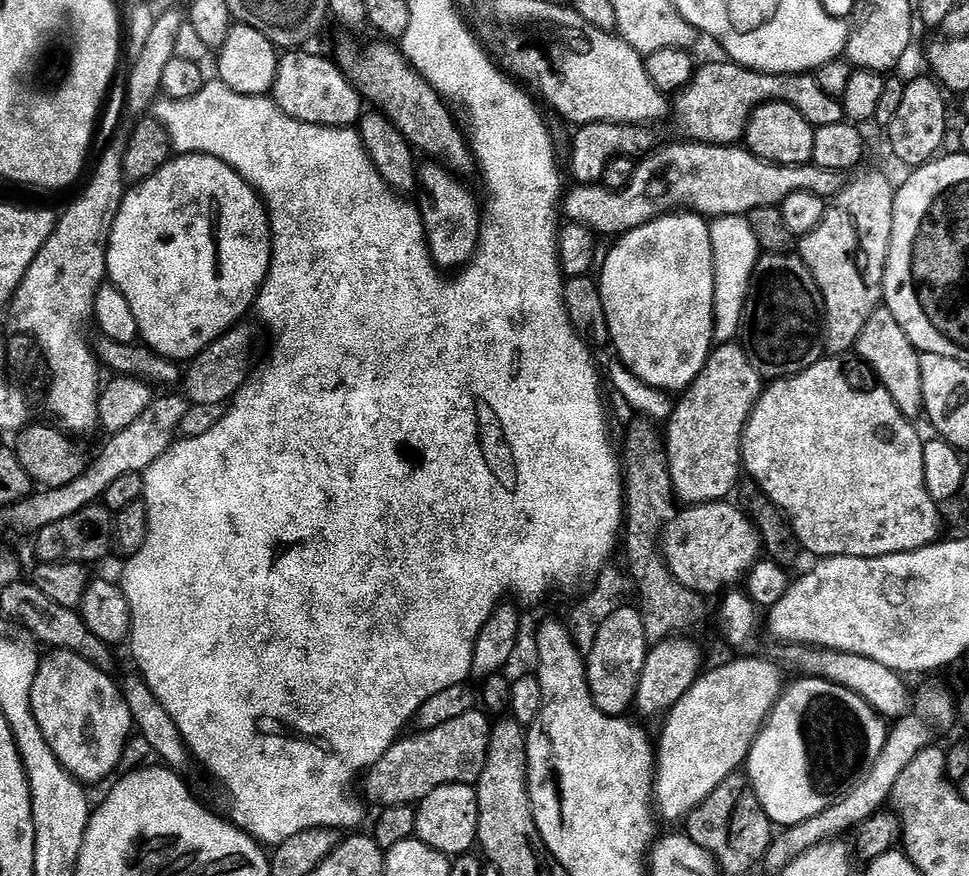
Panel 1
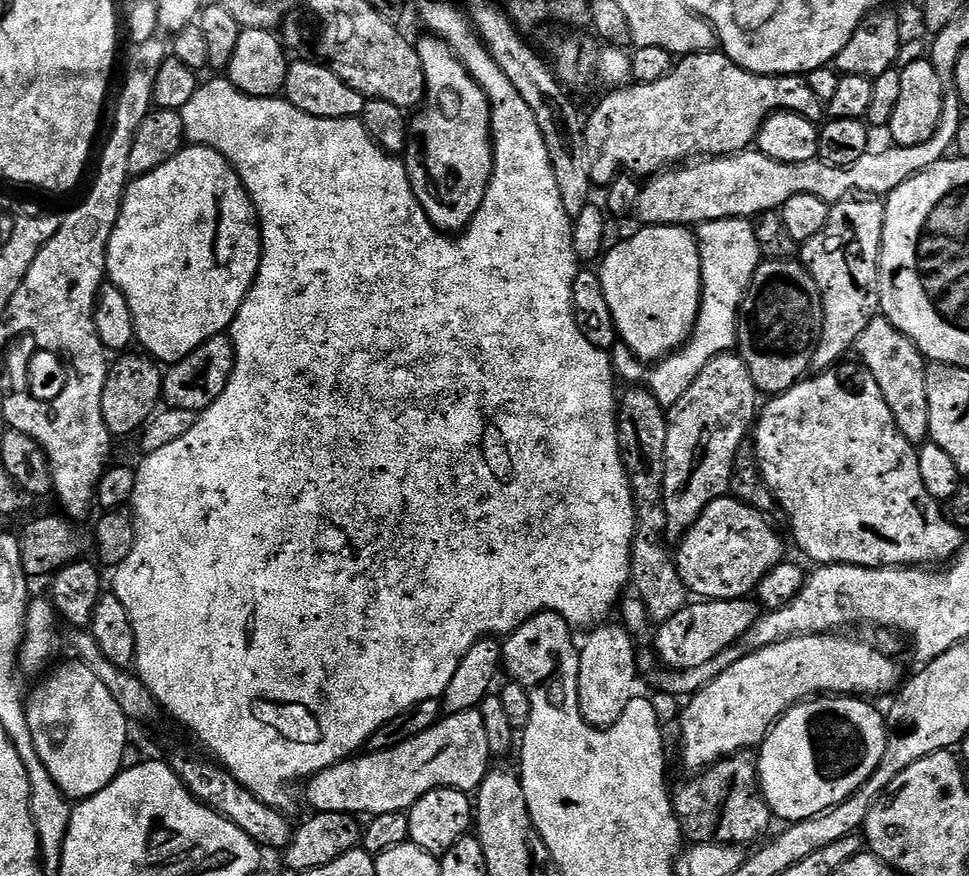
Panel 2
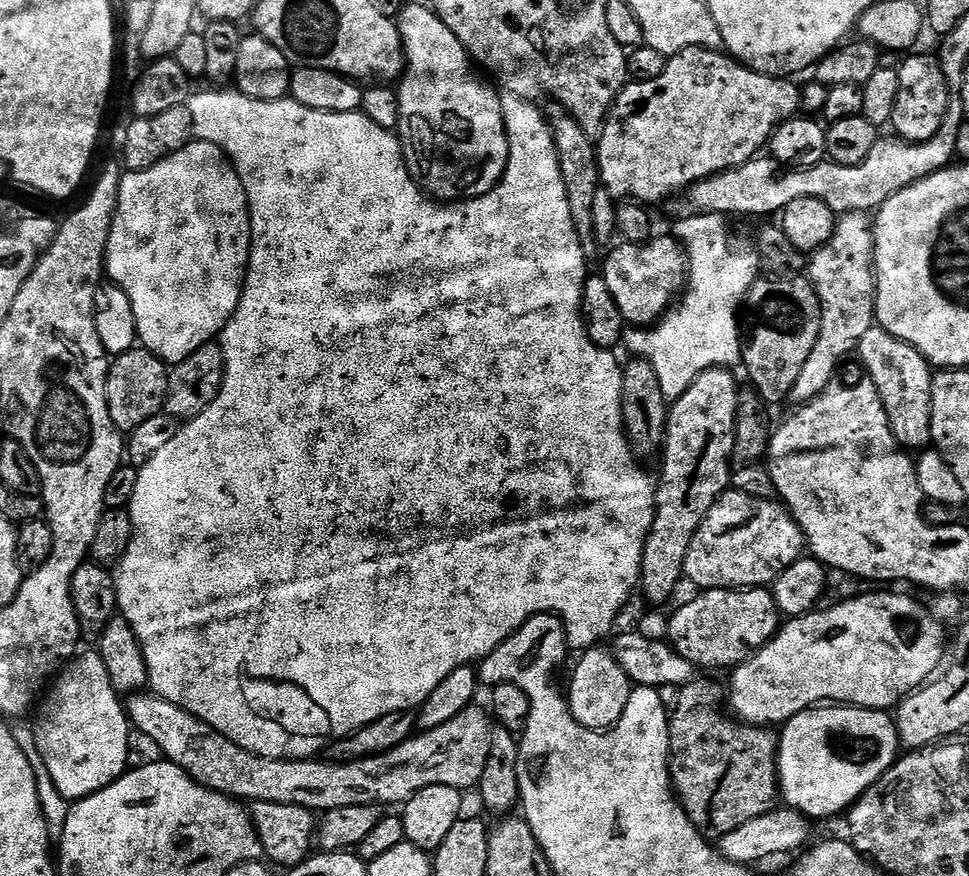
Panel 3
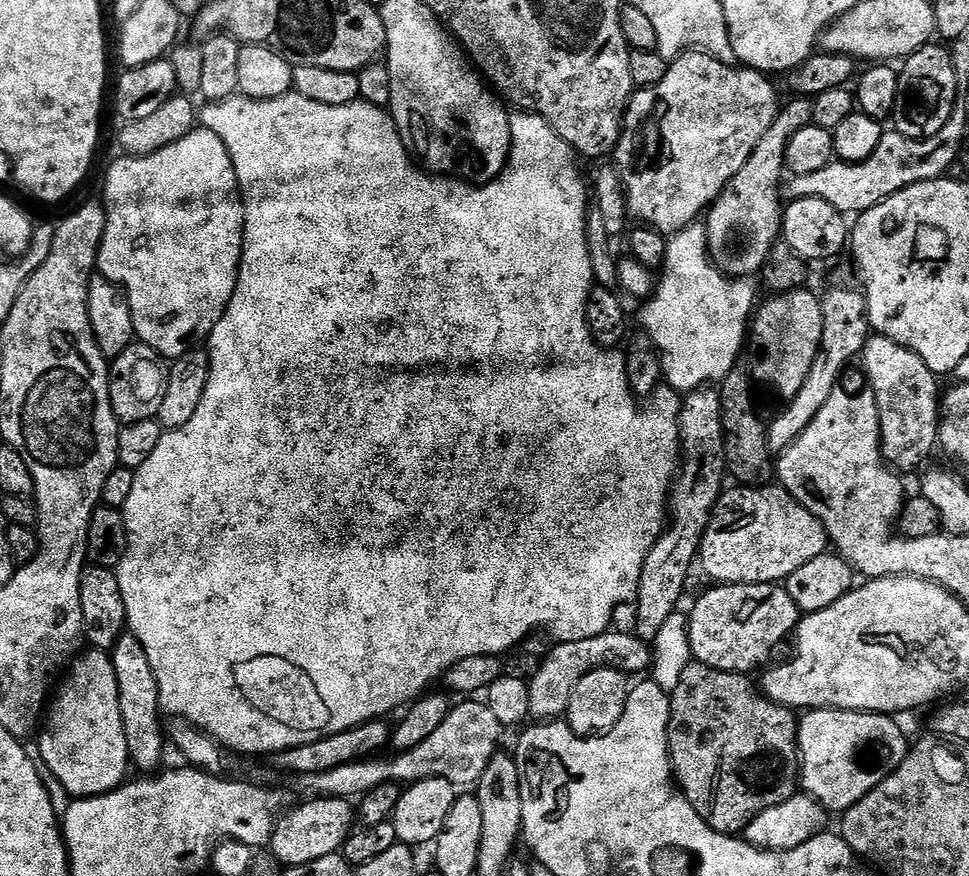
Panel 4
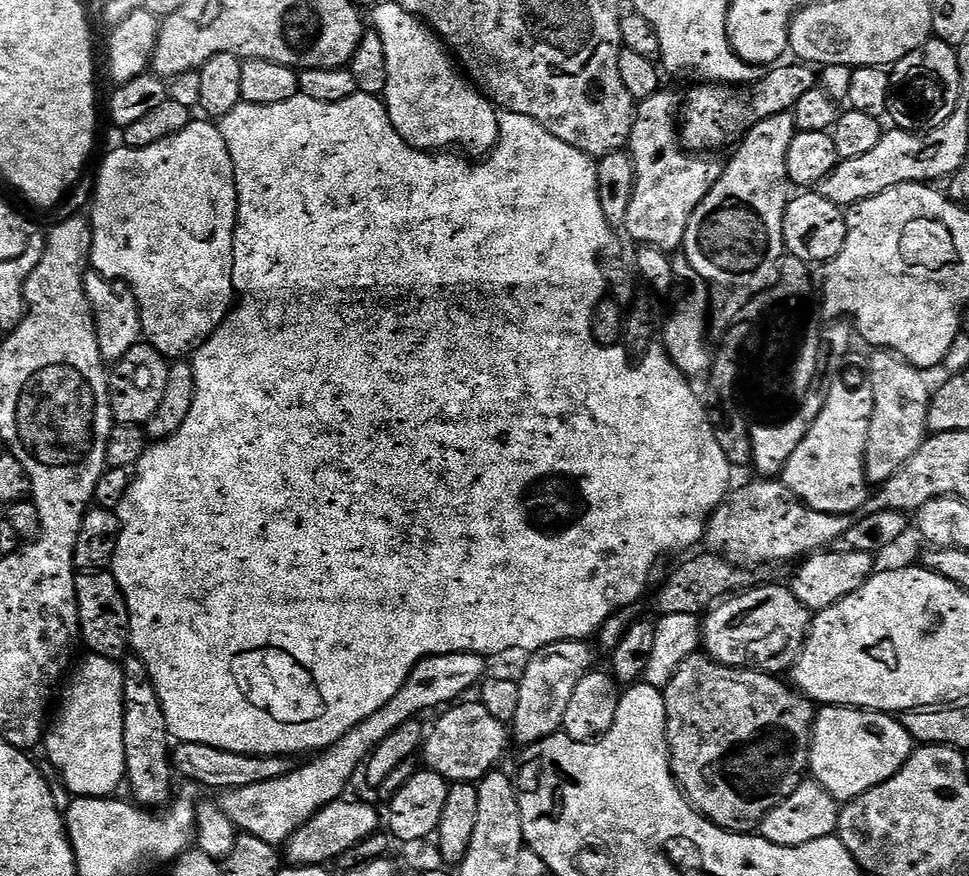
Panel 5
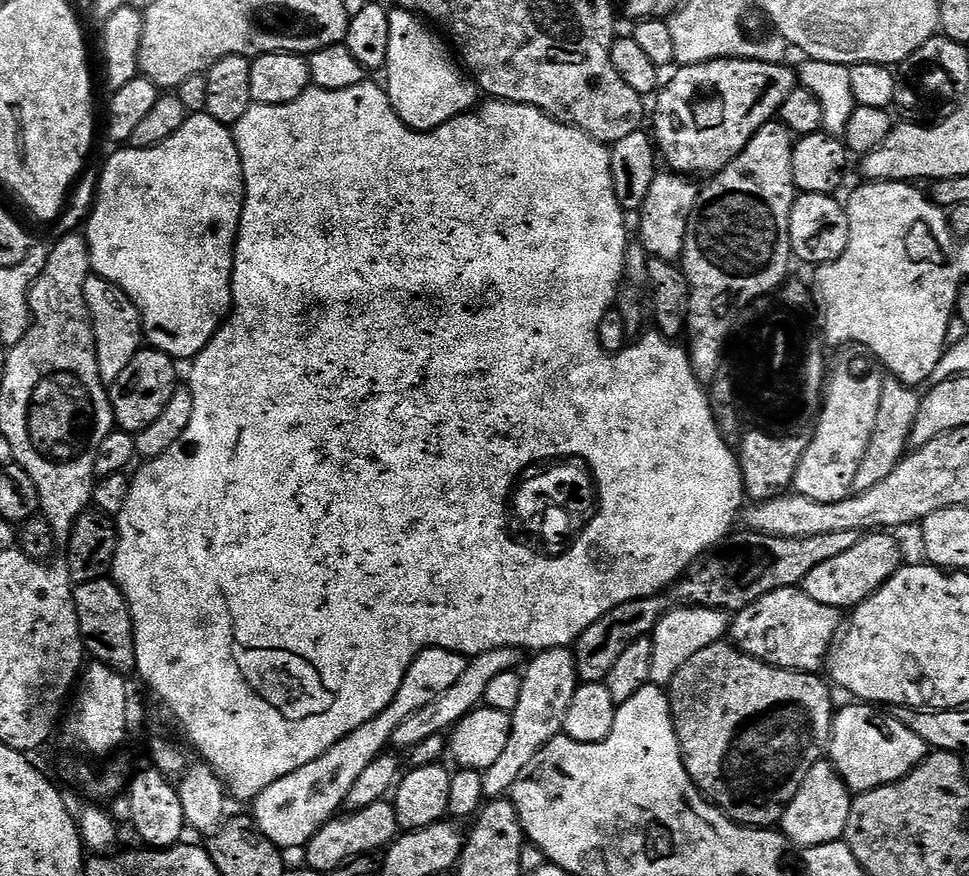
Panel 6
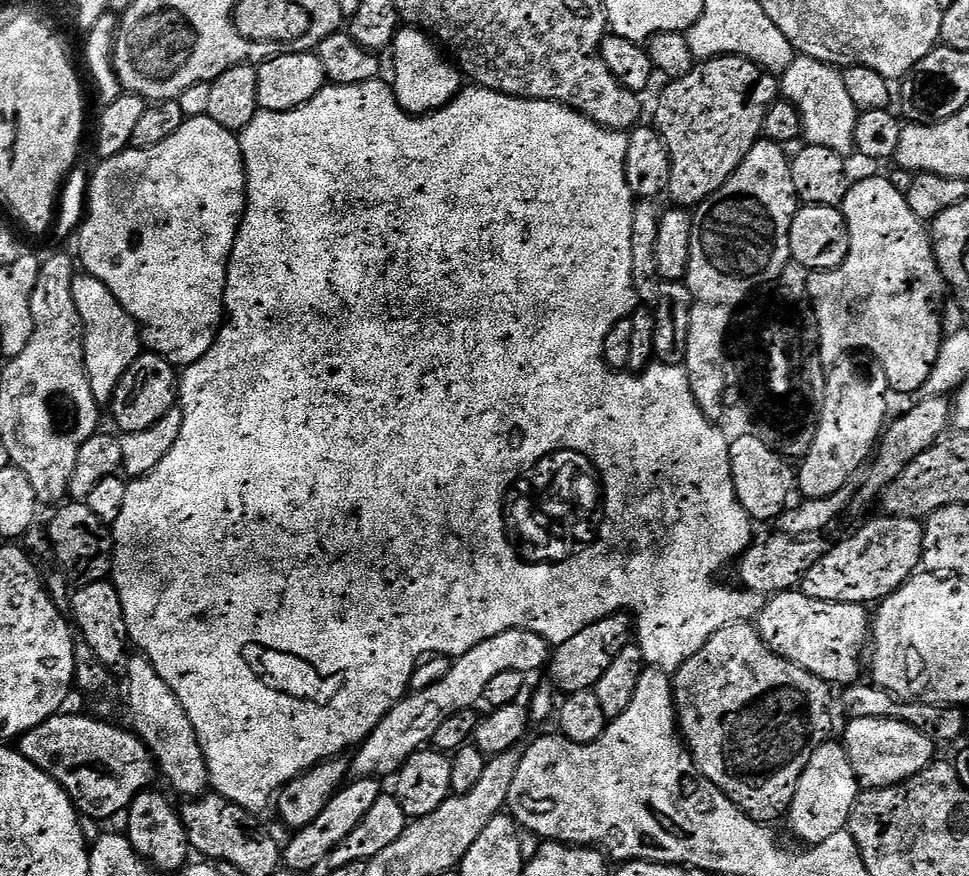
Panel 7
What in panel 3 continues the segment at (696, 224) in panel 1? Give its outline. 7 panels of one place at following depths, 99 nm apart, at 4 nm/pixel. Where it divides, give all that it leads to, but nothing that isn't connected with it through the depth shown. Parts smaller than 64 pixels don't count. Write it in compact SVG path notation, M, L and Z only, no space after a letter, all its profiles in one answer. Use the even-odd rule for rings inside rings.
M657 235L646 244L621 243L621 248L613 247L602 268L606 286L618 302L625 321L632 326L651 326L677 303L688 283L688 256L680 241L671 235Z

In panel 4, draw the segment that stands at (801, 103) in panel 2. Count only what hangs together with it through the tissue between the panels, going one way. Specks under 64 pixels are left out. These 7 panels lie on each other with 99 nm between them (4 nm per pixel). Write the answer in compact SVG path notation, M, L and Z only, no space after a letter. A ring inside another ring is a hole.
M689 50L680 53L675 60L669 63L666 70L666 78L658 82L658 86L649 88L636 88L632 97L628 99L628 107L624 109L624 122L620 125L620 137L616 143L614 153L614 167L620 174L620 181L624 183L624 196L628 199L628 214L633 221L649 228L655 228L657 232L671 234L680 232L686 226L697 223L711 208L712 204L722 194L722 190L750 162L750 154L754 154L754 146L762 140L762 134L770 130L774 118L778 118L782 107L782 99L776 93L776 88L771 84L769 77L763 72L755 72L753 68L737 66L735 63L724 64L718 58L714 58L708 52Z

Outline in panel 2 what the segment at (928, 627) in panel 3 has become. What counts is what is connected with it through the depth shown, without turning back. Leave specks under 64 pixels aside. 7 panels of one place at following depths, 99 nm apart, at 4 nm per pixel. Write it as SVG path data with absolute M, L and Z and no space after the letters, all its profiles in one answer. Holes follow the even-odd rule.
M848 634L792 636L789 640L779 640L777 644L751 652L746 658L742 658L742 662L734 662L734 666L730 666L726 674L718 674L718 678L714 678L710 686L691 697L687 701L688 709L680 716L680 760L689 768L689 773L699 774L727 756L734 756L763 744L772 725L801 700L816 698L821 694L876 698L872 696L880 696L888 691L891 693L902 680L895 662L890 657L883 656L878 649L871 648L866 641L844 635Z

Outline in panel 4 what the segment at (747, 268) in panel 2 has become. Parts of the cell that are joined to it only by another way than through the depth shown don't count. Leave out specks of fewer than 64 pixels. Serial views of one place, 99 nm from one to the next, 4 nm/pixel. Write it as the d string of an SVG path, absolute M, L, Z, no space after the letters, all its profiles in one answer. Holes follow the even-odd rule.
M697 222L686 226L680 232L667 237L668 249L664 259L662 275L647 301L648 308L640 312L640 324L643 335L651 340L660 356L662 380L675 392L687 394L697 392L699 388L721 382L727 378L731 368L741 359L740 351L746 348L746 333L750 328L750 317L757 307L756 284L752 278L733 278L724 275L712 262L708 254L708 235L704 224Z

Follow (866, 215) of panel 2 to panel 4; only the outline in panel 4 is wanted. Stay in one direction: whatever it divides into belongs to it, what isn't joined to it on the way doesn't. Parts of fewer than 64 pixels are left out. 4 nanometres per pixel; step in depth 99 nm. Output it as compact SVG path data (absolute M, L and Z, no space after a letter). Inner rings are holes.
M832 288L828 293L823 293L820 305L822 306L822 342L814 362L810 366L810 374L802 382L802 390L793 400L787 401L783 405L784 409L777 414L768 424L768 441L770 450L774 454L785 452L789 446L797 440L818 418L818 410L826 406L830 394L841 383L840 375L844 372L844 367L852 359L859 357L864 351L864 344L870 335L870 325L868 323L868 303L863 291L856 288Z

